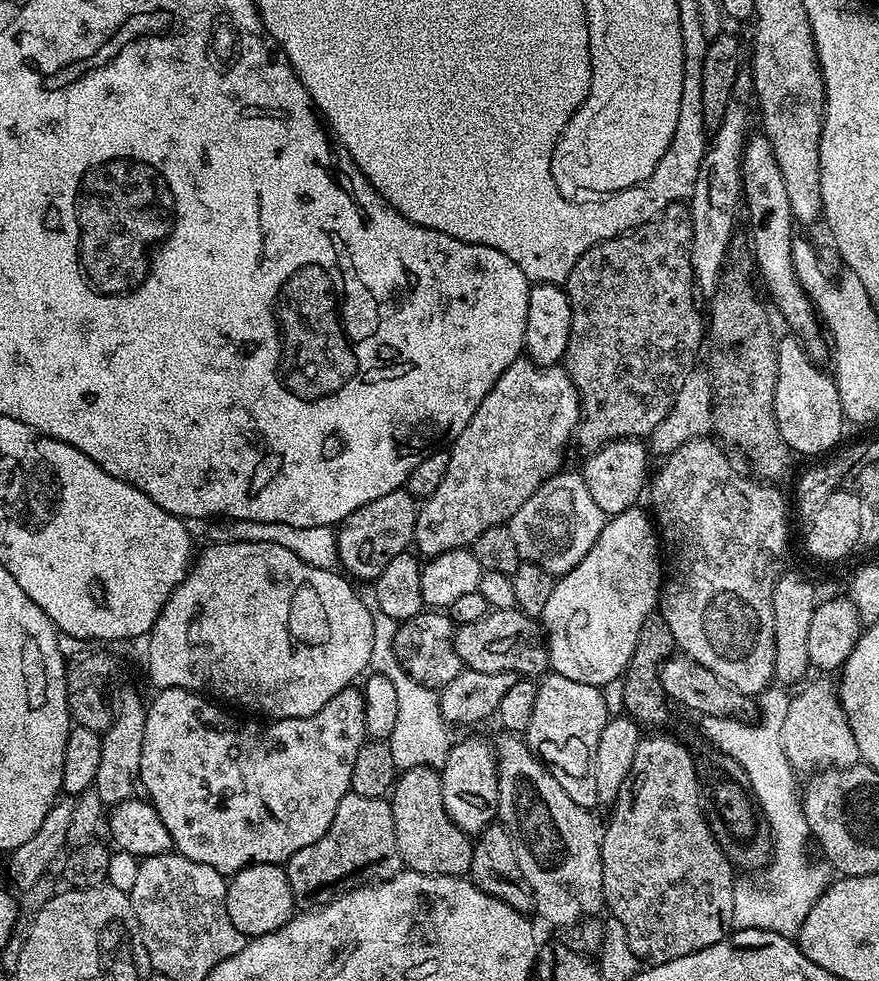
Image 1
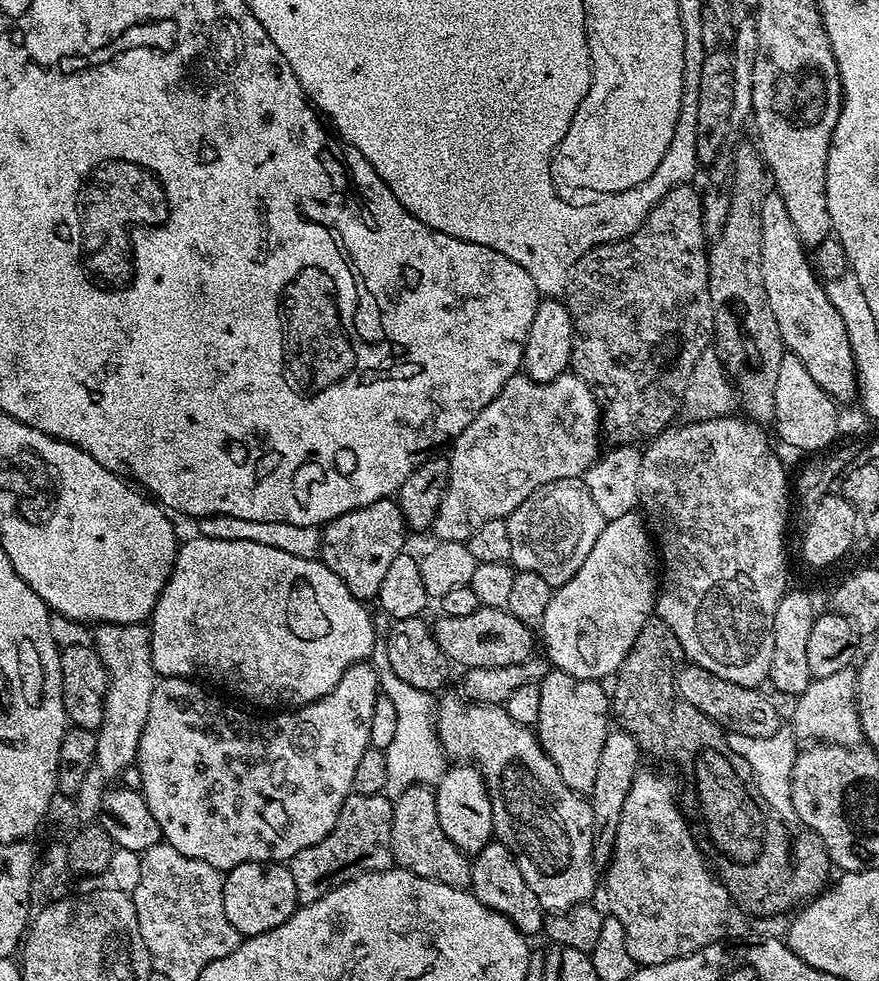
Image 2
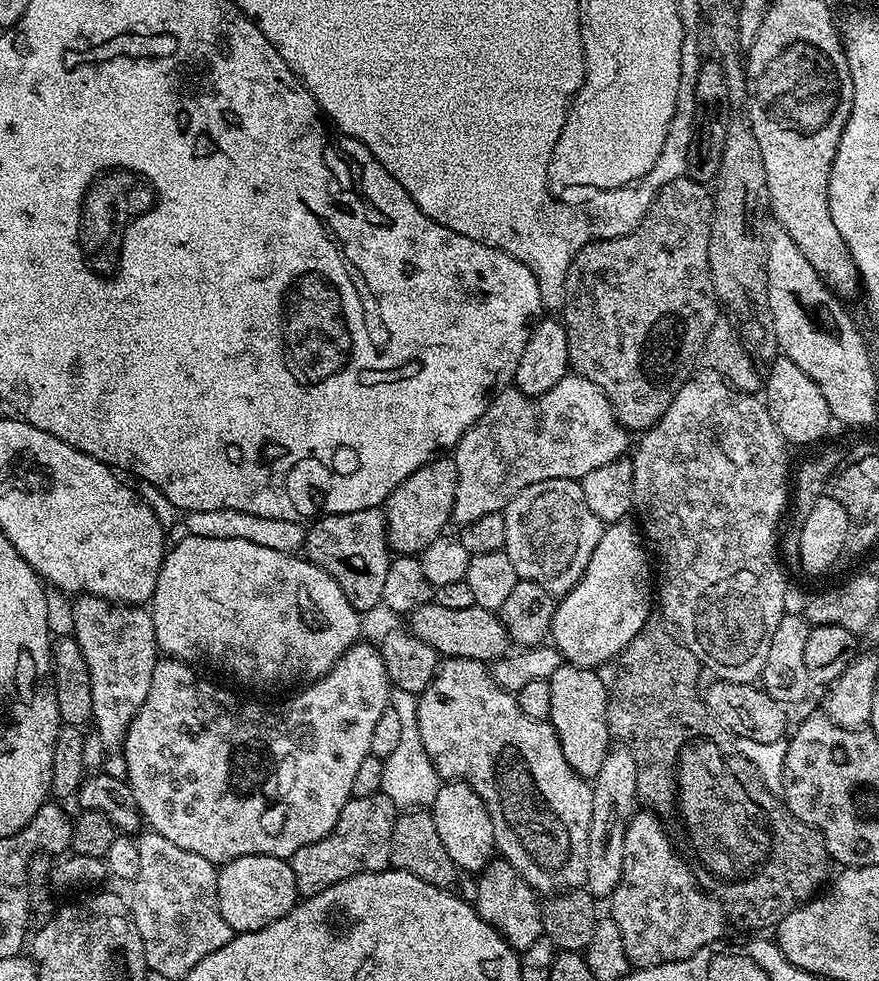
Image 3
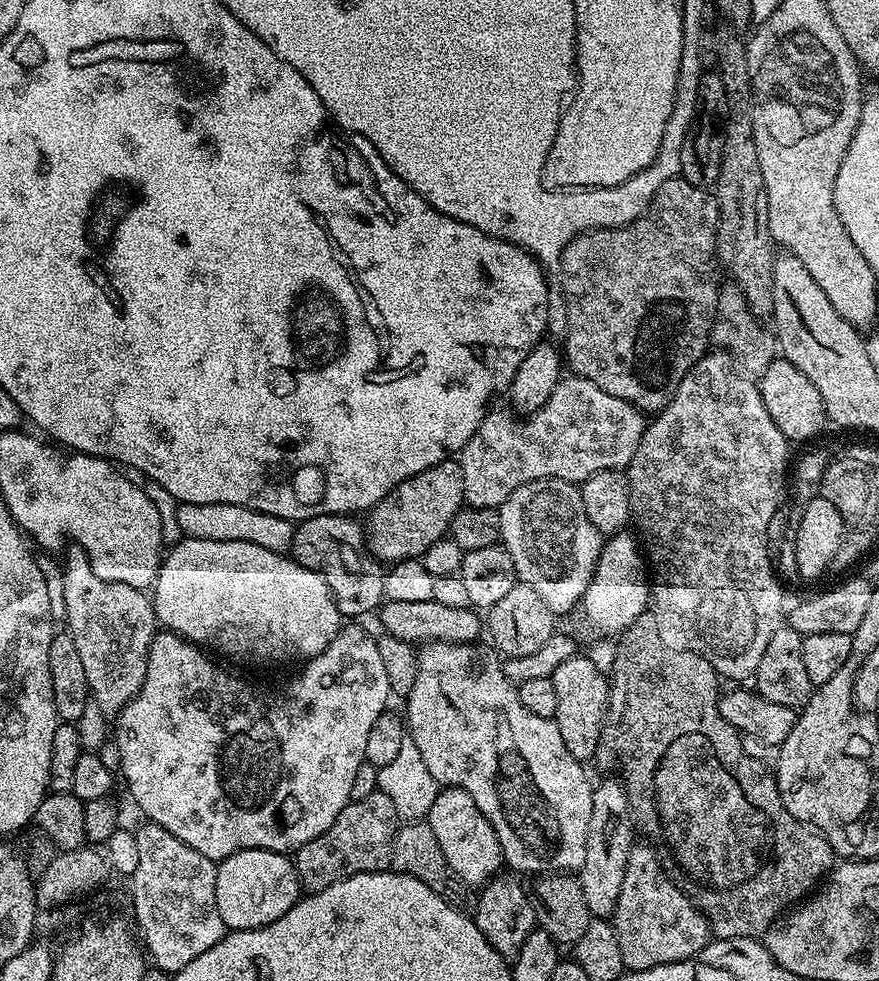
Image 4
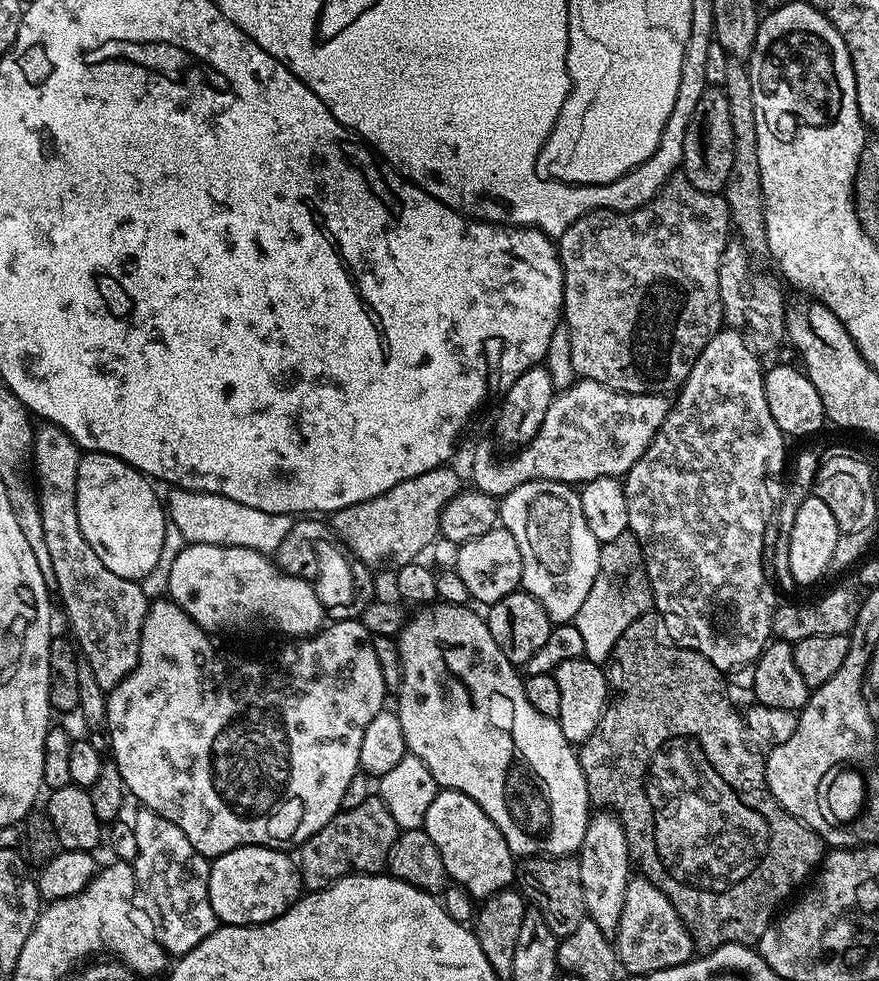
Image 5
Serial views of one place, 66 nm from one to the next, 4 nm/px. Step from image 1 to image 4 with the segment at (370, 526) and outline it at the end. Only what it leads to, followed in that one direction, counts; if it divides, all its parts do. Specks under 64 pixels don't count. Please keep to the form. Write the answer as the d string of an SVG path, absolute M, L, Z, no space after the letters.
M337 514L299 521L292 533L290 549L293 560L324 577L344 618L360 618L356 616L375 613L385 601L385 565L369 552L365 525L356 520L359 519L348 514Z

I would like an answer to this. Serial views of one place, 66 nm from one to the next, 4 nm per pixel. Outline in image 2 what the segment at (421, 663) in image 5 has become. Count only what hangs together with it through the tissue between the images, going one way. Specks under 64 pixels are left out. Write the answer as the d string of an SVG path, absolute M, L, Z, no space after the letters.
M445 691L439 697L434 719L436 737L452 762L467 762L482 774L492 803L492 830L495 839L516 855L522 878L538 894L545 913L564 912L575 904L593 899L597 865L592 863L592 806L581 793L571 792L558 774L558 766L546 755L539 738L529 725L514 722L499 704L477 704L459 691Z

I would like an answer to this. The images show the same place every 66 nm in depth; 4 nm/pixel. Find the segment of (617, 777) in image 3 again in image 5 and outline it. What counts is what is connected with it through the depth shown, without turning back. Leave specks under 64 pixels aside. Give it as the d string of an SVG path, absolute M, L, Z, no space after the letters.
M600 810L589 819L586 826L586 838L582 838L582 846L578 853L580 873L582 874L582 894L586 902L587 919L598 922L598 930L609 934L615 933L622 916L622 906L626 897L626 888L630 879L630 857L624 827L620 824L620 817L608 810Z

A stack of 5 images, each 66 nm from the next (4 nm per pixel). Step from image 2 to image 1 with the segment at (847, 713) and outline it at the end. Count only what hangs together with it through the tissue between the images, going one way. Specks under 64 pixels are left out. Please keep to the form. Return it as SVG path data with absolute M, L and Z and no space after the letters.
M824 680L805 683L800 693L793 695L781 728L782 748L796 774L815 773L825 766L847 766L861 763L860 751L848 725L837 689Z

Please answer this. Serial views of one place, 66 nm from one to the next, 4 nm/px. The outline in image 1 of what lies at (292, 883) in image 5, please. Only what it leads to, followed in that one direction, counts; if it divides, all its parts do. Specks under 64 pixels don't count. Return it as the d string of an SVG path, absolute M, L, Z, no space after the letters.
M251 864L228 880L226 914L246 938L270 934L292 919L296 903L290 890L287 871L279 864Z

